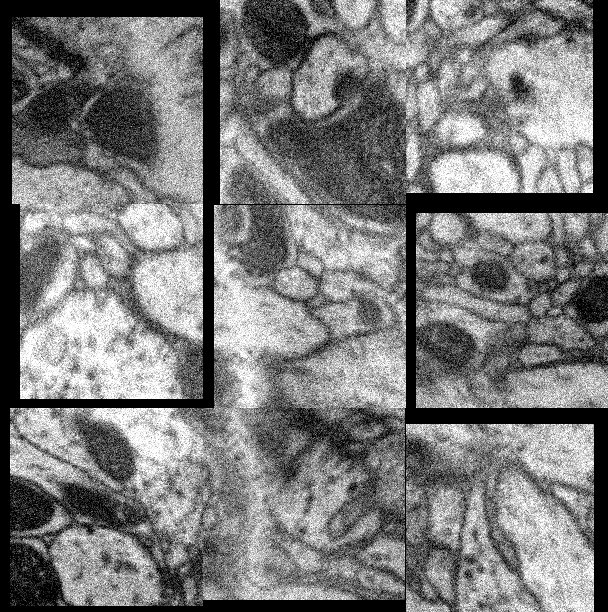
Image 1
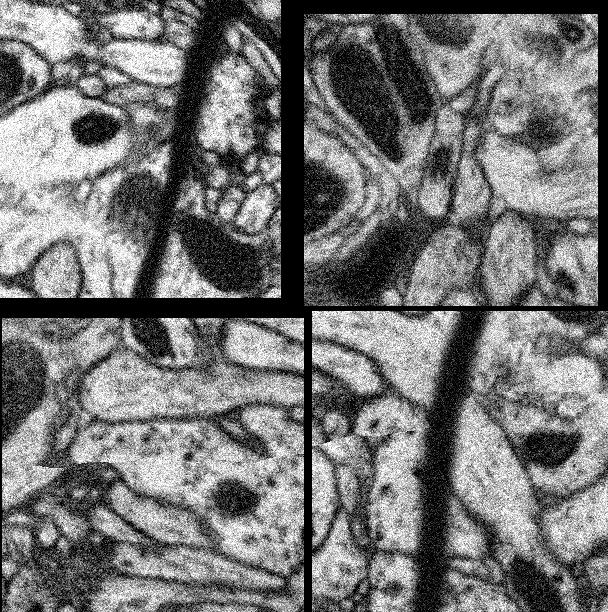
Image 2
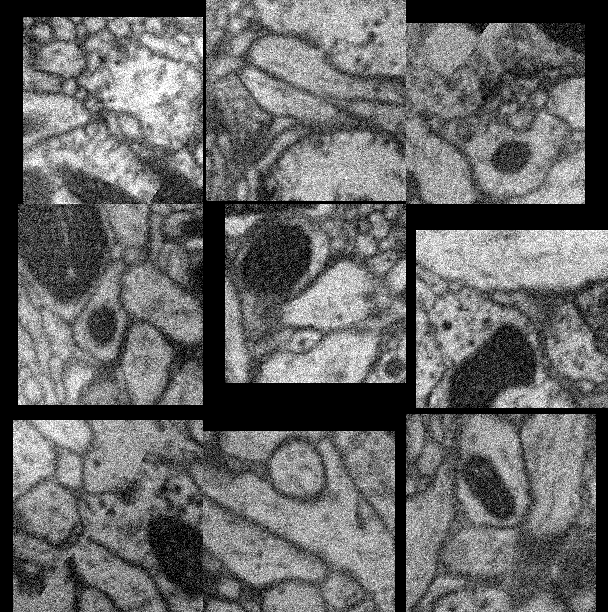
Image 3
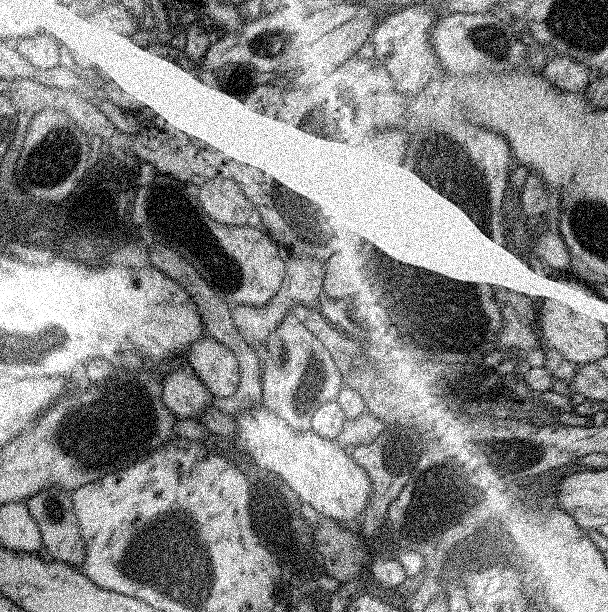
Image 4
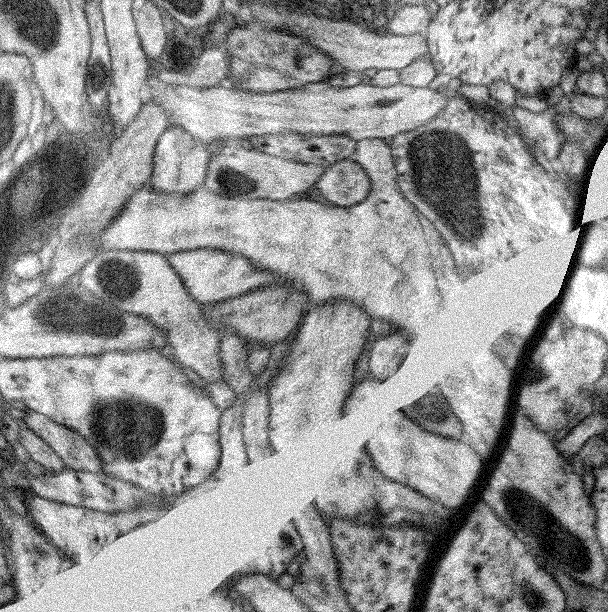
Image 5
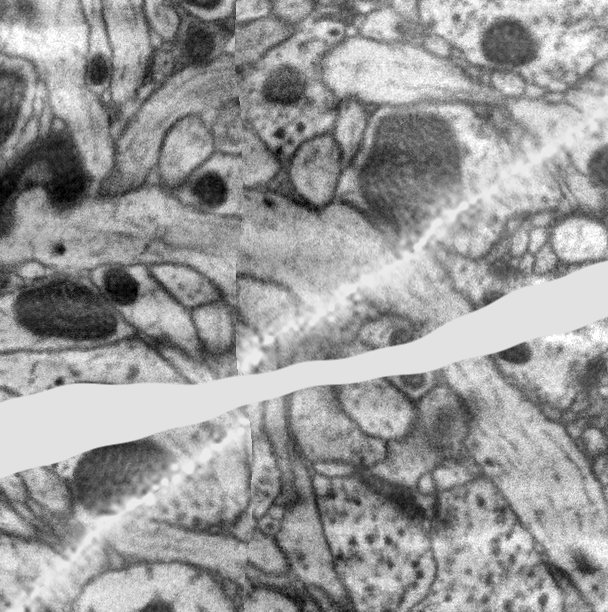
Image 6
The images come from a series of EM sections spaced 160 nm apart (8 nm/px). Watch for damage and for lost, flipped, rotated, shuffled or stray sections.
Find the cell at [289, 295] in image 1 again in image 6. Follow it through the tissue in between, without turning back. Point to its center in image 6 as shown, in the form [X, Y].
[262, 306]

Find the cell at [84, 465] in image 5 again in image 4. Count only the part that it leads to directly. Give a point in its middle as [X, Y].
[54, 511]

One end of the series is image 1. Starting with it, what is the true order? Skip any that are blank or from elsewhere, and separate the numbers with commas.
1, 4, 6, 5, 2, 3

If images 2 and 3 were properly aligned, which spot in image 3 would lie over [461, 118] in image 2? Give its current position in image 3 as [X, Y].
[133, 258]

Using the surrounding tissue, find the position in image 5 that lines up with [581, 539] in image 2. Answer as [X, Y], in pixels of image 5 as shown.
[575, 462]

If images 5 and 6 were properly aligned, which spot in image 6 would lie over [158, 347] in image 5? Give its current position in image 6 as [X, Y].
[153, 344]

